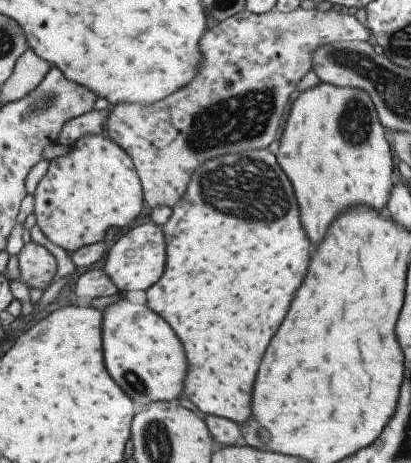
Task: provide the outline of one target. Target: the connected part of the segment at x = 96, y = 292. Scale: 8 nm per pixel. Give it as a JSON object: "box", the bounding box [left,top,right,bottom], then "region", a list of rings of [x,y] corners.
{"box":[73,269,118,303],"region":[[[91,269],[91,271],[85,271],[77,277],[73,293],[75,293],[79,302],[86,303],[91,299],[115,295],[118,291],[101,269]]]}

